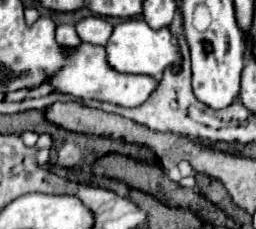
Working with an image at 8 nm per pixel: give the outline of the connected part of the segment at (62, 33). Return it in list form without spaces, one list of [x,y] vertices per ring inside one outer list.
[[[58,25],[58,29],[56,29],[56,41],[60,45],[68,45],[68,47],[80,45],[80,37],[76,35],[76,29],[72,25]]]

